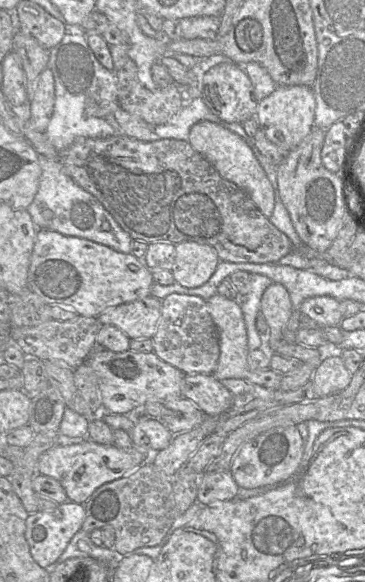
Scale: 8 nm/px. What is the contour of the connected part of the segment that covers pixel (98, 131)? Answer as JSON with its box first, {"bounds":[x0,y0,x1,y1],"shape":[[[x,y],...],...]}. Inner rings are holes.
{"bounds":[45,33,329,270],"shape":[[[65,33],[62,40],[50,49],[48,68],[52,70],[55,80],[56,102],[45,134],[57,151],[65,150],[79,138],[126,136],[145,142],[153,142],[161,139],[188,141],[190,130],[196,123],[200,121],[216,123],[244,139],[265,171],[273,187],[275,205],[269,220],[289,238],[294,247],[293,251],[282,257],[277,263],[302,270],[313,269],[317,265],[329,264],[323,259],[311,259],[301,253],[300,249],[304,249],[304,244],[298,236],[290,215],[279,195],[277,167],[272,165],[260,153],[254,140],[247,135],[241,123],[222,121],[209,110],[201,97],[194,98],[188,105],[183,106],[167,123],[162,125],[152,125],[137,116],[129,114],[119,104],[116,72],[114,70],[108,70],[100,64],[90,49],[84,34]]]}

